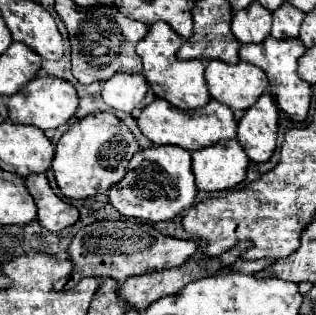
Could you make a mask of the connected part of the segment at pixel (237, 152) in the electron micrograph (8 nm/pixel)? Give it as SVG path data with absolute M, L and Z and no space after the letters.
M238 140L216 142L206 150L194 150L192 172L198 190L228 190L246 178L248 156Z

